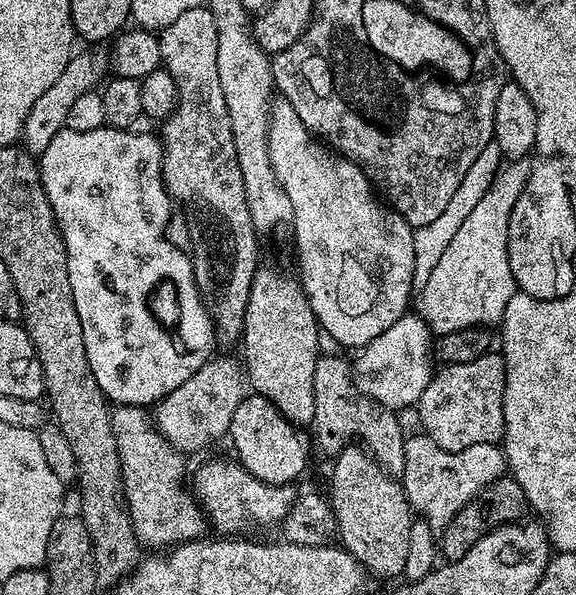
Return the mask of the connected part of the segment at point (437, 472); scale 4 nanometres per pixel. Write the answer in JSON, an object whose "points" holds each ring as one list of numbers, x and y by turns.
{"points":[[408,436,405,440,405,463,401,474,401,484,412,510,422,520,427,521,431,529,442,531,453,519,453,515,457,515,457,511,464,509,486,485,504,476,507,469,507,458,503,456,503,450,499,445,477,443,465,451,454,453,437,447,437,443,433,443,433,439,429,436,418,436]]}

